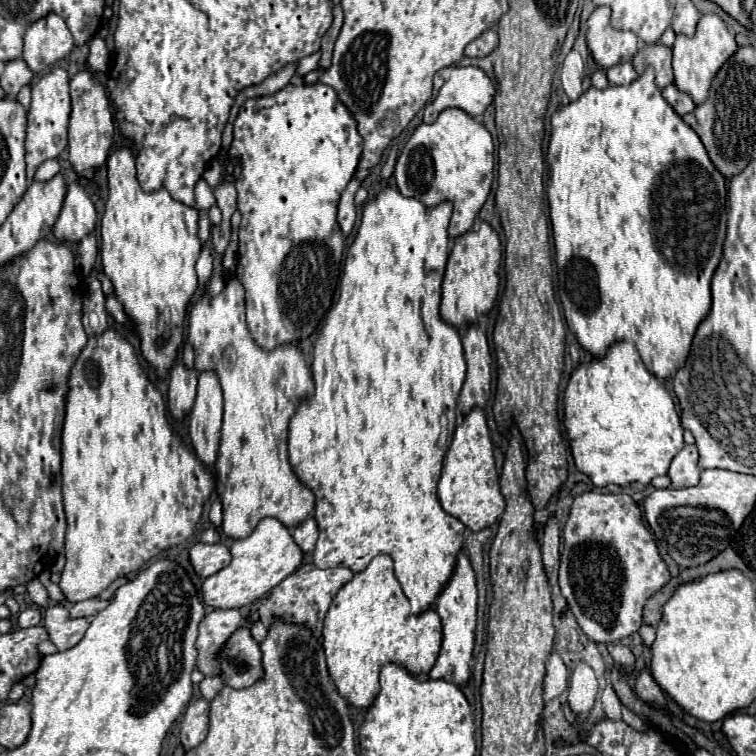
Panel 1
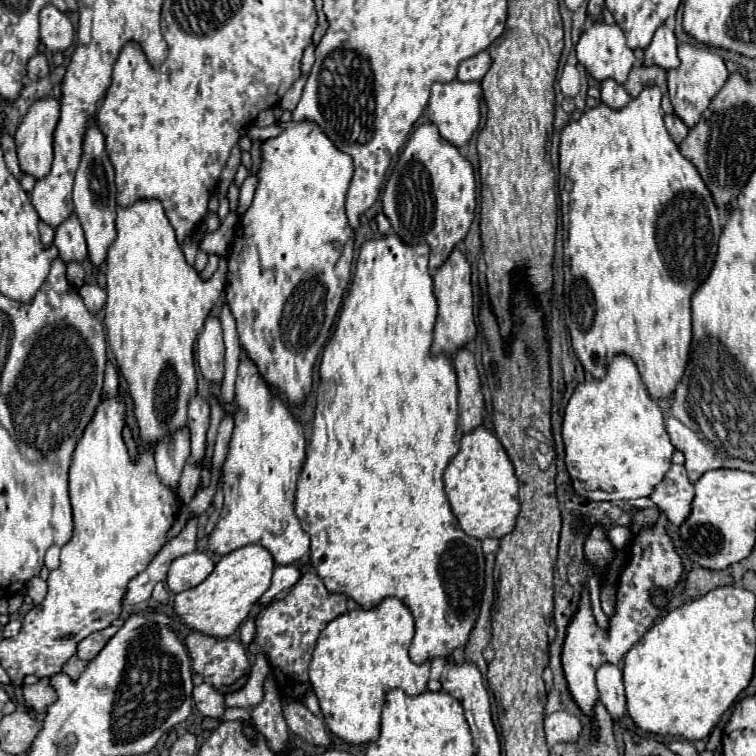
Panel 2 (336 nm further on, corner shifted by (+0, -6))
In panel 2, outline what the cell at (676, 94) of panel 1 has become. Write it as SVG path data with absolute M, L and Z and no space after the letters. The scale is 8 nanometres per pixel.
M664 115L664 123L666 123L666 129L668 129L668 133L672 135L672 139L676 143L680 143L686 137L688 127L684 125L684 121L680 117L676 117L676 115Z

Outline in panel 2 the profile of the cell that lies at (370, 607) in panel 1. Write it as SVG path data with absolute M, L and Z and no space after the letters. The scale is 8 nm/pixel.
M396 597L382 599L372 609L356 607L352 611L342 613L332 619L320 633L314 657L310 663L310 683L320 701L320 709L324 713L324 721L330 731L344 739L346 743L370 743L380 735L380 711L384 705L384 695L390 689L402 689L406 695L418 695L426 689L430 677L430 663L412 663L408 657L408 647L414 637L414 617L410 609Z

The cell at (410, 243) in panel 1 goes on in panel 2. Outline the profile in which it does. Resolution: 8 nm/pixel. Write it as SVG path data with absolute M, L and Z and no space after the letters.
M388 233L380 239L370 239L360 247L356 273L352 279L352 287L348 297L342 305L336 331L322 353L320 363L320 383L316 389L316 411L312 421L312 437L306 451L306 461L296 485L296 515L302 523L302 529L310 535L310 563L316 569L318 577L332 593L344 593L352 597L360 607L368 609L380 603L384 597L398 597L408 605L416 621L416 633L410 645L410 659L414 663L424 663L434 657L450 657L456 647L462 647L474 627L478 617L478 607L484 591L484 555L482 543L470 535L466 535L460 527L456 517L452 515L450 503L444 493L444 469L448 467L450 459L458 453L456 441L456 399L458 399L458 385L456 385L456 371L452 361L446 355L432 357L430 345L434 337L434 323L436 323L436 297L434 285L428 271L428 255L430 247L426 243L408 245L398 235Z

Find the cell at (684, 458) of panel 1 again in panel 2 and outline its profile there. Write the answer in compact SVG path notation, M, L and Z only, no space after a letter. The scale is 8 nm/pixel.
M672 465L664 481L654 489L650 499L666 513L668 521L680 525L690 515L690 503L694 499L694 485L682 465Z

